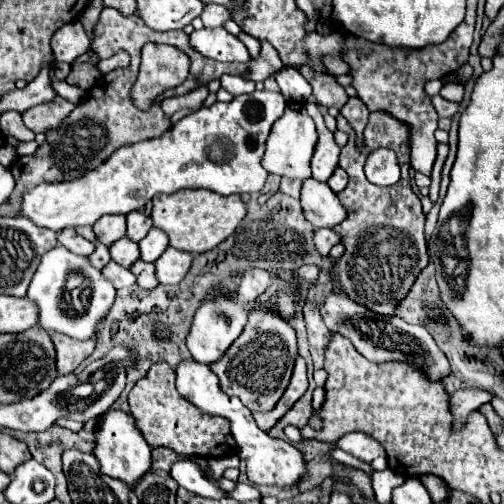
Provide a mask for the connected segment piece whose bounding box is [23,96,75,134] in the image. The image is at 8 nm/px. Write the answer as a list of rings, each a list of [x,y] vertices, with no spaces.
[[[55,96],[51,102],[45,102],[45,104],[39,104],[39,106],[33,106],[29,112],[23,114],[23,122],[29,130],[33,130],[35,134],[37,132],[47,132],[49,128],[57,128],[57,124],[61,124],[61,120],[73,110],[75,106],[61,98],[61,96]]]

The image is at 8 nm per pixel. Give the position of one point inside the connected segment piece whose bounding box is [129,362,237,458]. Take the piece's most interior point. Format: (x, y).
(186, 430)

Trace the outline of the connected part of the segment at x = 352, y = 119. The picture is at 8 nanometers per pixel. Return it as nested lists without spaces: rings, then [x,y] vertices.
[[[355,96],[355,98],[349,98],[349,102],[341,108],[341,114],[349,120],[349,124],[355,128],[357,134],[357,148],[363,150],[363,130],[365,124],[367,124],[367,116],[369,116],[369,110],[365,108],[365,104],[361,104],[361,100]]]

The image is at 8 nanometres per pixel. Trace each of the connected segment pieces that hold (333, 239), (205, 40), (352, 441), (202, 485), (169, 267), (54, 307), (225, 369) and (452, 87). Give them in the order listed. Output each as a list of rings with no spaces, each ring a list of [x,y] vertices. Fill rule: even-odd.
[[[319,228],[315,230],[317,236],[315,236],[315,244],[317,244],[317,250],[321,254],[329,254],[329,250],[333,248],[333,244],[339,244],[341,242],[341,236],[329,228]]]
[[[225,28],[193,30],[189,36],[189,44],[193,50],[213,60],[249,62],[251,58],[245,44],[237,36],[229,34]]]
[[[353,432],[353,434],[345,434],[337,446],[357,458],[361,458],[363,462],[371,464],[375,470],[385,470],[387,468],[387,454],[383,450],[383,446],[369,434],[365,432]]]
[[[179,460],[177,464],[173,464],[171,476],[179,486],[183,486],[185,490],[189,490],[197,496],[225,498],[225,492],[221,488],[217,488],[191,460]]]
[[[169,246],[161,254],[161,258],[155,262],[157,280],[161,284],[179,284],[185,278],[185,274],[189,272],[191,262],[193,262],[193,254]]]
[[[57,244],[53,250],[45,252],[41,264],[31,280],[29,300],[39,306],[39,326],[47,332],[61,332],[71,338],[89,338],[97,332],[97,324],[107,316],[115,300],[113,284],[101,274],[99,268],[91,266],[89,258],[73,254],[65,246]]]
[[[257,310],[247,316],[247,324],[241,336],[231,344],[221,360],[211,364],[211,370],[217,374],[219,386],[227,396],[239,396],[251,412],[267,412],[273,410],[283,396],[293,372],[295,358],[297,340],[291,324],[273,312]]]
[[[445,84],[439,92],[449,102],[461,102],[463,98],[463,86],[461,84]]]

